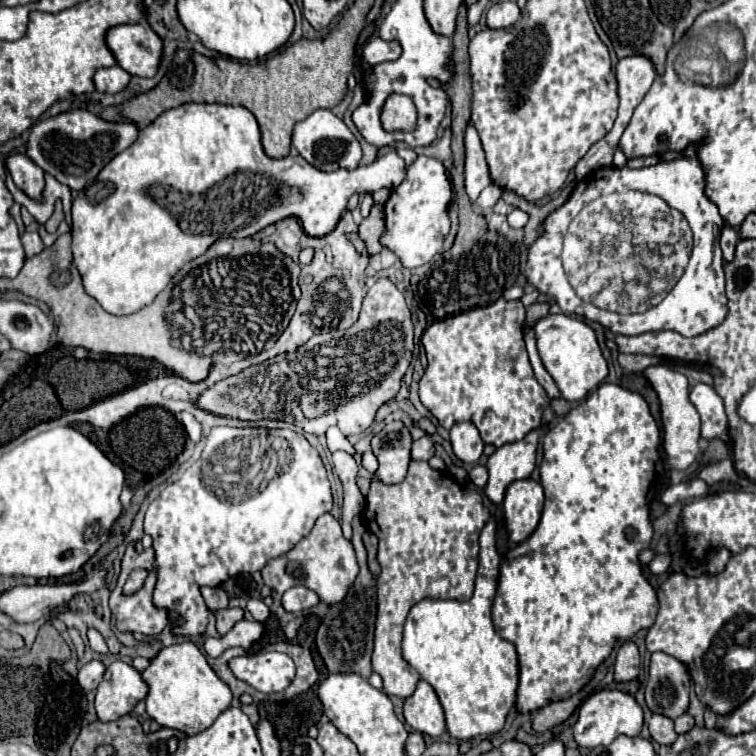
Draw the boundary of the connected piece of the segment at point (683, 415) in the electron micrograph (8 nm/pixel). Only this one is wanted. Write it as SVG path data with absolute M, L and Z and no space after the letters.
M654 365L654 367L648 367L644 371L646 379L652 383L654 391L658 393L658 399L660 399L660 411L662 411L662 427L664 427L664 439L662 439L662 449L664 449L664 455L666 455L666 469L678 469L678 471L684 471L688 469L696 459L698 455L702 453L700 451L700 419L698 419L698 411L696 407L690 403L688 399L688 379L678 373L678 371L672 371L670 367L666 365Z

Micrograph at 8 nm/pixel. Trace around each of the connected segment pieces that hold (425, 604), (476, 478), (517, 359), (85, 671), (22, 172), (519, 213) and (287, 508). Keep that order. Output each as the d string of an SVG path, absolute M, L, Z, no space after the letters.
M490 517L490 523L486 523L480 533L480 563L474 595L468 601L422 599L410 609L404 623L402 657L418 671L420 679L430 683L436 691L446 713L448 733L456 739L498 733L506 723L508 711L516 703L516 647L496 633L490 617L498 587L498 567L500 555L496 551L496 521Z
M474 465L472 467L472 471L470 471L470 479L472 479L472 483L476 485L476 487L484 487L486 485L486 481L488 481L488 471L486 471L486 467L484 465Z
M498 299L492 305L476 307L440 319L424 331L422 345L428 355L428 369L420 379L420 399L444 429L450 429L454 423L472 421L478 427L484 443L502 447L506 443L524 439L532 429L540 425L542 411L548 407L550 399L534 377L522 337L522 327L524 327L522 303Z
M92 659L88 661L80 671L78 671L78 683L82 689L86 691L92 691L100 685L102 677L104 677L104 671L106 671L106 665L98 659Z
M22 153L8 155L4 159L4 165L8 173L12 175L14 183L32 199L40 199L42 189L44 189L44 171L28 157Z
M514 208L514 210L507 216L507 221L513 228L523 228L528 222L528 215L522 210Z
M214 427L200 457L202 459L188 467L178 481L170 483L152 501L144 519L144 531L154 539L152 547L156 551L158 565L154 603L156 607L180 613L180 623L174 629L176 635L204 633L208 623L208 607L200 595L202 585L216 587L238 573L260 571L268 559L284 555L290 551L290 547L304 539L314 527L314 521L332 509L332 493L326 469L316 447L312 447L304 435L292 431L286 433L286 429Z

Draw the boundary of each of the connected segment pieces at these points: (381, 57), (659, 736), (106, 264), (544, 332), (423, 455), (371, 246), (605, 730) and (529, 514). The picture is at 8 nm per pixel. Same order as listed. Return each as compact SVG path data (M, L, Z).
M374 37L364 47L364 61L370 65L378 65L384 61L396 61L402 55L402 47L398 41L384 41L380 37Z
M652 715L648 721L650 727L650 735L654 741L658 741L660 745L670 745L676 739L676 731L674 731L674 721L670 717L664 715Z
M184 103L164 111L156 121L140 129L138 139L116 155L98 173L92 185L78 191L72 203L74 263L82 275L86 293L94 297L104 311L112 315L132 315L150 305L188 261L206 253L220 237L252 237L266 225L286 219L286 215L298 215L308 235L324 237L338 225L350 195L372 193L382 187L394 189L404 177L404 161L394 151L378 157L372 165L332 173L318 171L302 157L270 159L260 143L256 117L246 107Z
M546 315L534 325L534 333L540 359L566 401L584 399L606 379L608 375L606 359L602 357L594 331L584 321L568 315Z
M424 435L422 439L414 441L414 445L412 445L412 459L428 461L434 455L434 451L436 451L434 449L434 441L428 435Z
M374 203L374 207L370 209L370 215L362 219L358 227L358 235L366 243L366 249L370 255L382 251L382 245L378 243L378 239L382 237L382 205Z
M598 691L590 695L578 709L578 721L574 725L574 739L580 747L594 749L598 745L610 745L618 735L636 737L642 729L642 707L636 699L622 691Z
M532 479L514 481L506 491L502 507L510 539L514 543L526 541L534 533L542 515L544 507L542 485Z

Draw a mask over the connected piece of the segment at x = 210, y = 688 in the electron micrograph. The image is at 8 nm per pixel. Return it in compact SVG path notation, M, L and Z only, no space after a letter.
M180 643L164 647L150 667L142 673L150 691L146 695L146 713L162 727L176 729L184 735L196 735L208 729L216 717L230 707L230 687L214 673L206 657L194 643Z

